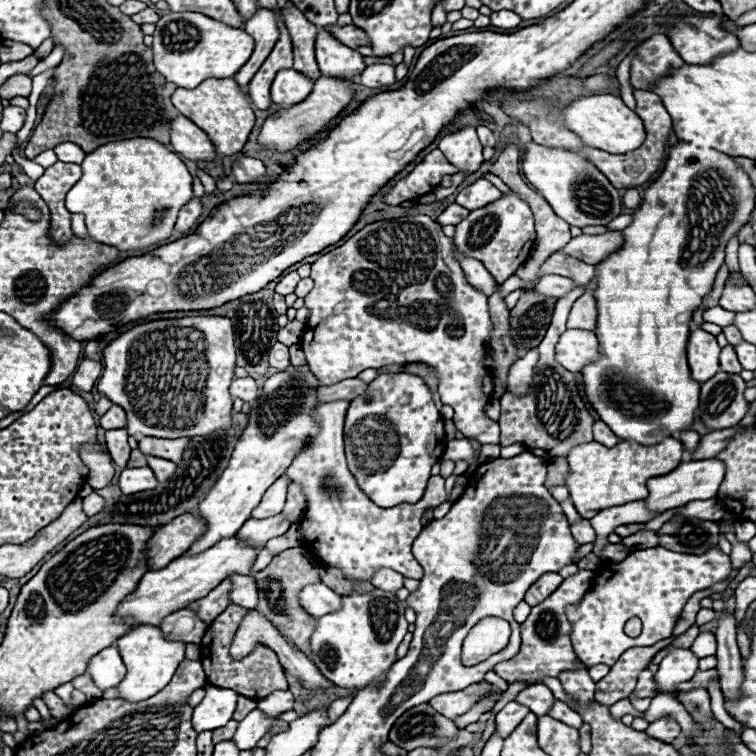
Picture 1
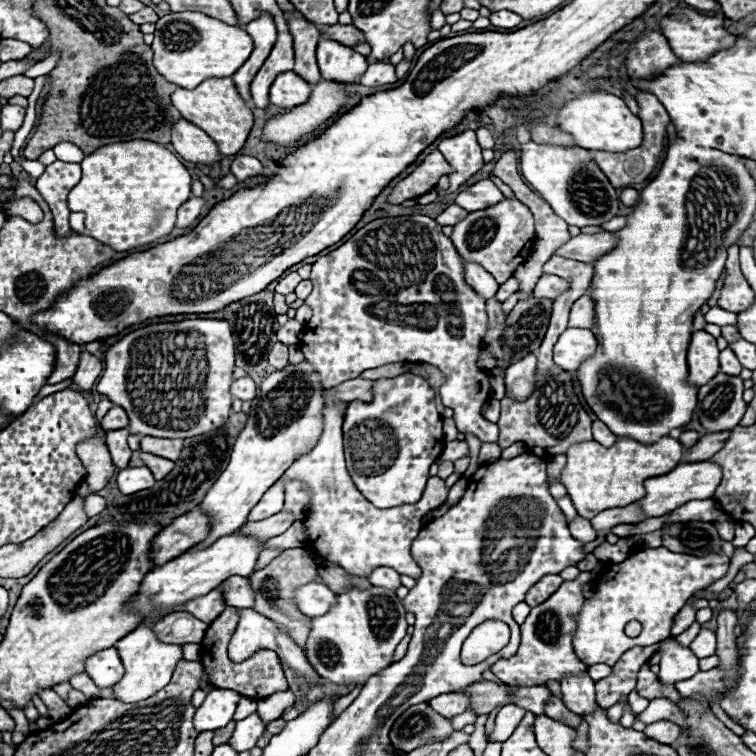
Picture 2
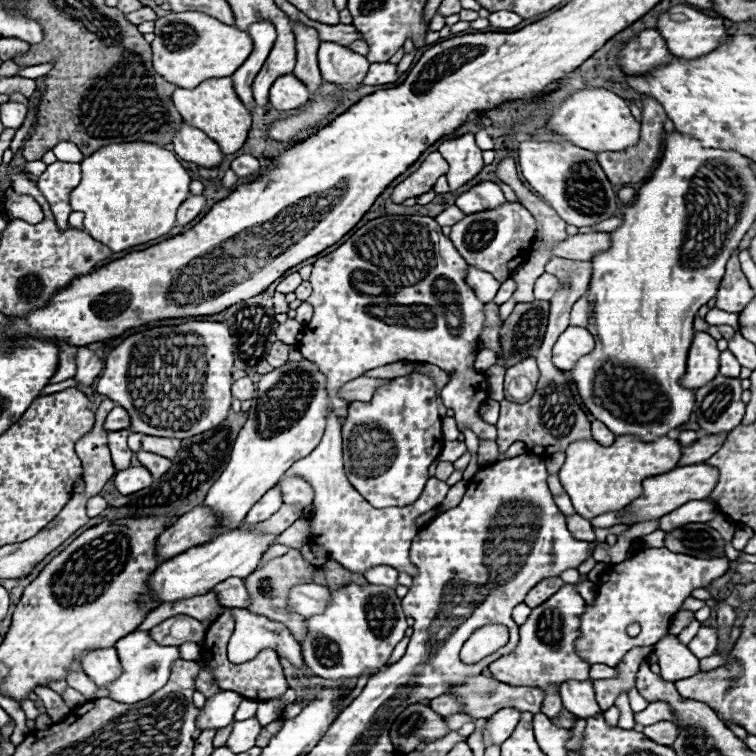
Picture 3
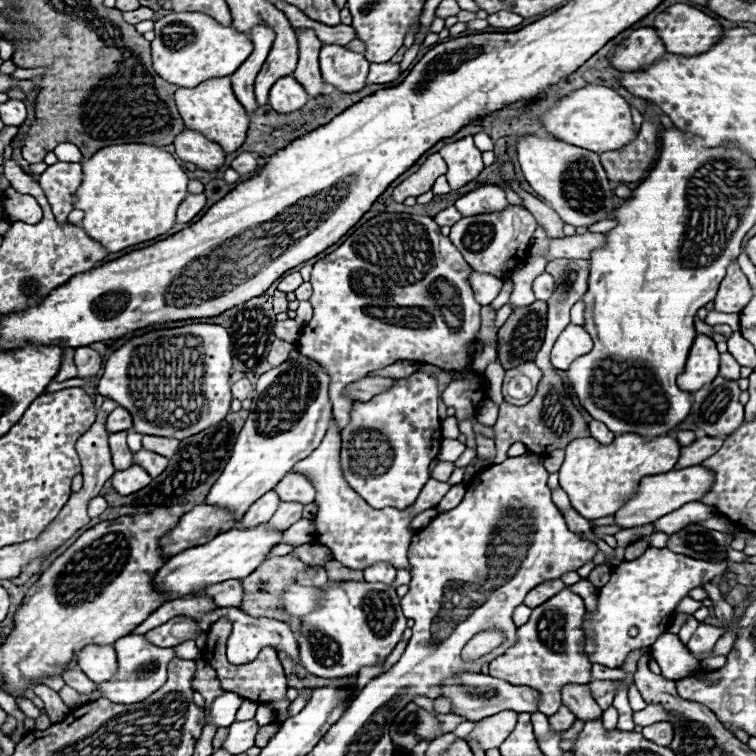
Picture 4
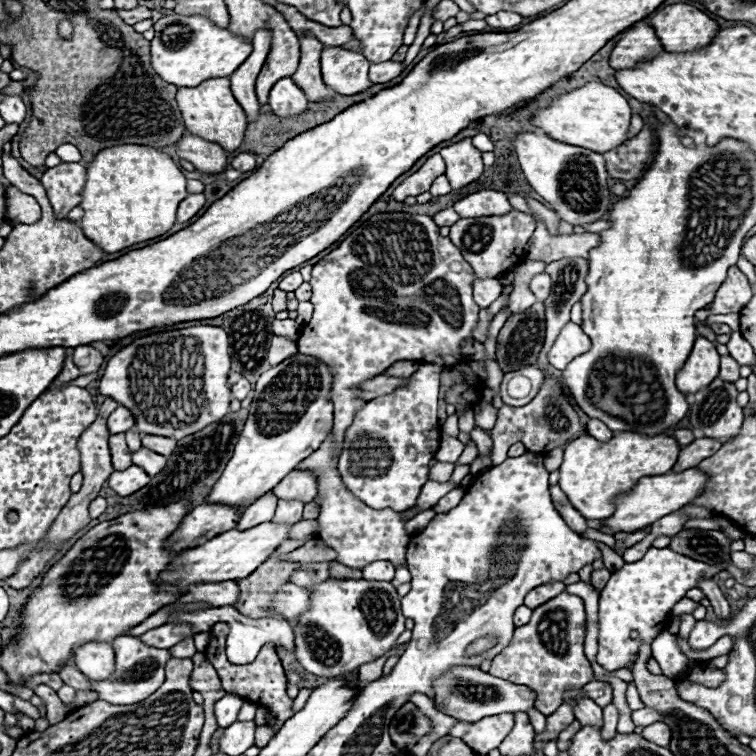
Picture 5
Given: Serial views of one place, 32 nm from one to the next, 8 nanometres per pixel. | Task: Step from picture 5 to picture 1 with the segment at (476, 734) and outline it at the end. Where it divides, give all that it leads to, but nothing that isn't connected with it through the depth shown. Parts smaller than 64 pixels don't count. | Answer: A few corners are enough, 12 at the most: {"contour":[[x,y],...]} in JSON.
{"contour":[[516,702],[496,714],[496,734],[506,734],[518,726],[530,710]]}

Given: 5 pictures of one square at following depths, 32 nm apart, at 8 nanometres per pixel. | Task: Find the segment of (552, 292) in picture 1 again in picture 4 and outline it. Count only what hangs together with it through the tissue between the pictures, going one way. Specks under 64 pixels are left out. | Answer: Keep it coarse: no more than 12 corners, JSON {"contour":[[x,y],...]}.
{"contour":[[546,272],[532,282],[538,300],[552,296],[556,282]]}

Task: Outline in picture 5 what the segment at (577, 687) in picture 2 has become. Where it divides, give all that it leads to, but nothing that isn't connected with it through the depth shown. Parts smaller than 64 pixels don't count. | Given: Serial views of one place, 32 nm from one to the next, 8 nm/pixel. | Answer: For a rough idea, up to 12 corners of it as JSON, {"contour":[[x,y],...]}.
{"contour":[[590,698],[574,704],[582,726],[602,728],[602,708]]}

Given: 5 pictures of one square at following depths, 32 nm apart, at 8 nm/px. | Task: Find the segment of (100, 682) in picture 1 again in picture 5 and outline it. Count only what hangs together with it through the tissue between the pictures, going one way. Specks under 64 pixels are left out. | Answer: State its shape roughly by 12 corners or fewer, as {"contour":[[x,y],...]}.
{"contour":[[106,642],[74,650],[76,668],[92,680],[114,670],[114,650]]}

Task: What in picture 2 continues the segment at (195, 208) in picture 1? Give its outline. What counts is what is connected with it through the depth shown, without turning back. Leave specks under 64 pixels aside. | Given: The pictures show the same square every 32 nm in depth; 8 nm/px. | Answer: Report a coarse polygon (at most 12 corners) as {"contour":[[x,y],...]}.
{"contour":[[188,198],[178,210],[176,226],[188,228],[200,216],[204,198]]}

